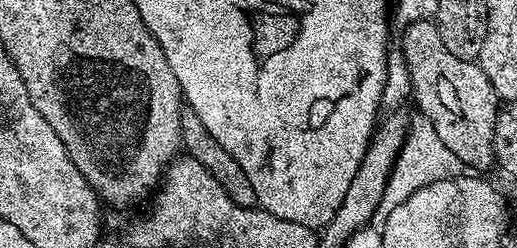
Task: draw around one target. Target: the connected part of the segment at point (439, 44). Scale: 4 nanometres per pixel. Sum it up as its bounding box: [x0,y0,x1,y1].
[402,20,500,171]

